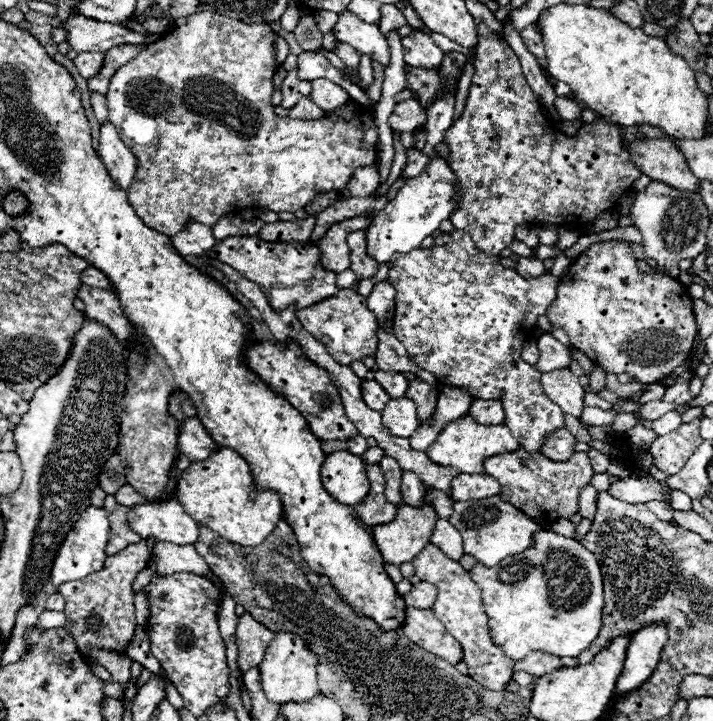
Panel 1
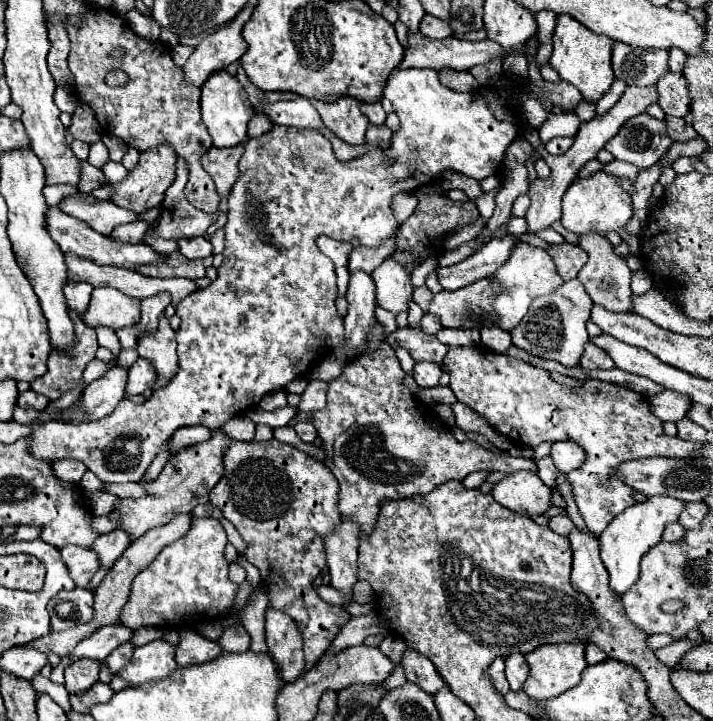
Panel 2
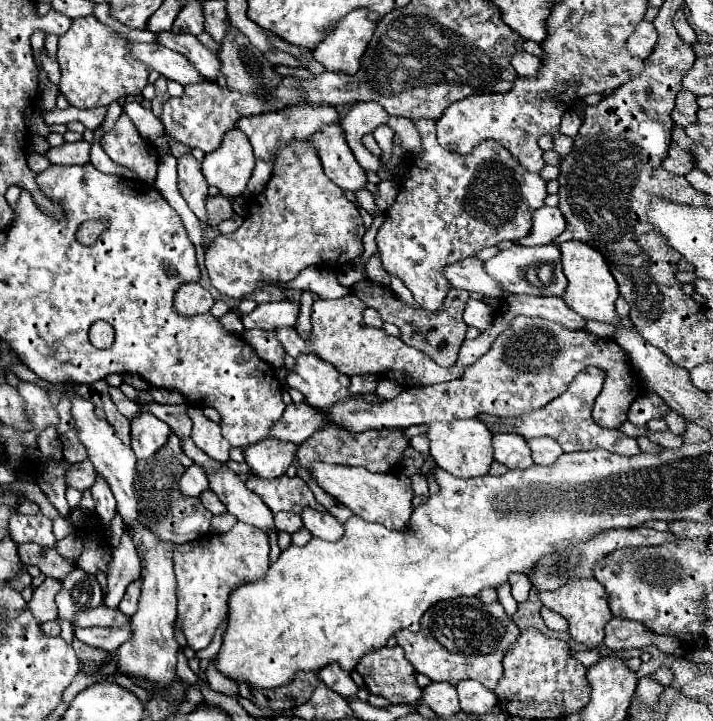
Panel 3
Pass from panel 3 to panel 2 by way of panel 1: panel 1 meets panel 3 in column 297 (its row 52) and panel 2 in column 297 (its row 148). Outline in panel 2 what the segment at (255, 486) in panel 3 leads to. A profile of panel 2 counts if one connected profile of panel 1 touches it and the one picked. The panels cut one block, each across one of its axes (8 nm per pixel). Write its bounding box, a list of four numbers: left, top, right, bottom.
[210,440,350,672]

